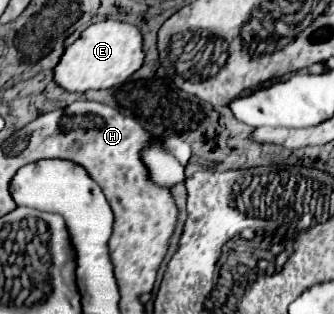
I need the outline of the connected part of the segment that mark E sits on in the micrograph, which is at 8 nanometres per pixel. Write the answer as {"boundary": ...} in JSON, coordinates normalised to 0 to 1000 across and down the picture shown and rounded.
{"boundary":[[[308,64],[266,83],[243,121],[201,146],[183,197],[165,210],[165,261],[207,293],[260,293],[368,268],[404,236],[434,191],[428,108],[404,76],[356,64]]]}

